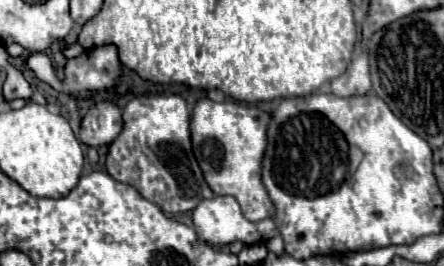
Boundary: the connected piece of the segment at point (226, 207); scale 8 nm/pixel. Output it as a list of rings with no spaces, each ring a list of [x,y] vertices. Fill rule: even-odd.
[[[234,197],[204,199],[194,209],[192,223],[194,223],[194,231],[198,235],[198,241],[204,243],[204,245],[210,245],[210,247],[224,247],[224,245],[230,245],[234,241],[242,241],[244,245],[258,245],[258,243],[266,243],[268,239],[278,235],[278,227],[272,219],[264,219],[264,221],[258,221],[258,223],[248,221],[242,215],[240,205]]]

